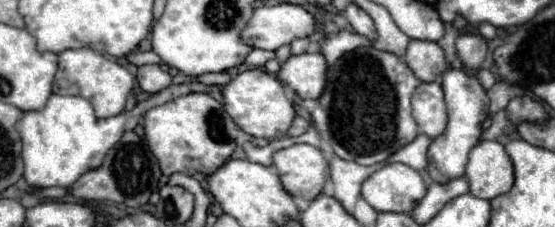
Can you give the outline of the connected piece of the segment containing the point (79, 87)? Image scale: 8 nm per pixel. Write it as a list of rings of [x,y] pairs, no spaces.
[[[84,47],[84,49],[68,49],[62,51],[58,63],[58,73],[54,79],[54,93],[58,95],[80,95],[88,99],[96,111],[96,117],[112,117],[124,111],[126,97],[134,87],[132,73],[120,65],[118,61],[106,59],[104,55]]]

